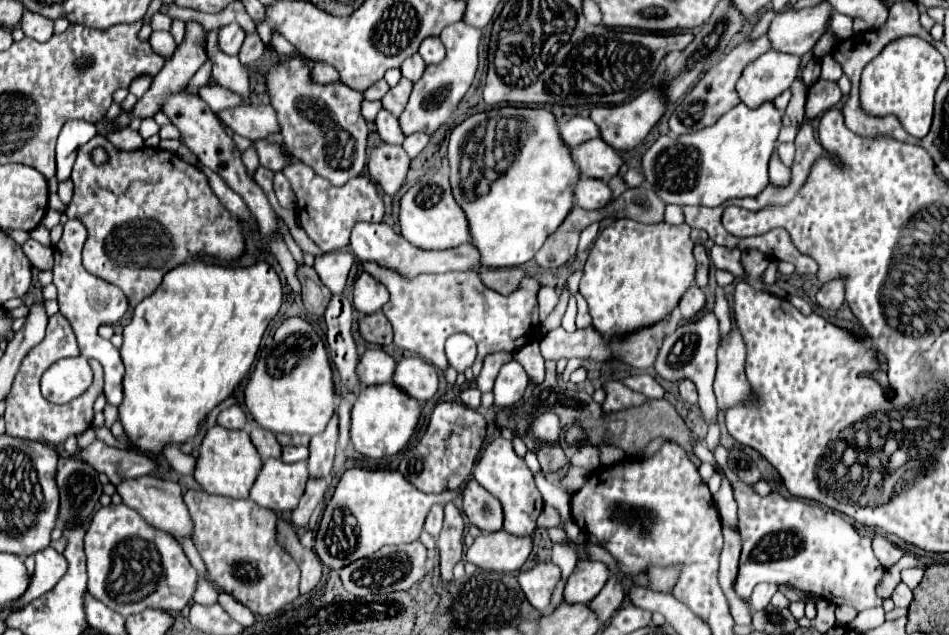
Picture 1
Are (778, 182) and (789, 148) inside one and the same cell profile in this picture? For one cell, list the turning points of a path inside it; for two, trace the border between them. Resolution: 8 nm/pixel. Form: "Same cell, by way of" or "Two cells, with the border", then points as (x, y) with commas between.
Two cells, with the border (777, 152), (779, 160), (785, 166), (790, 167)

